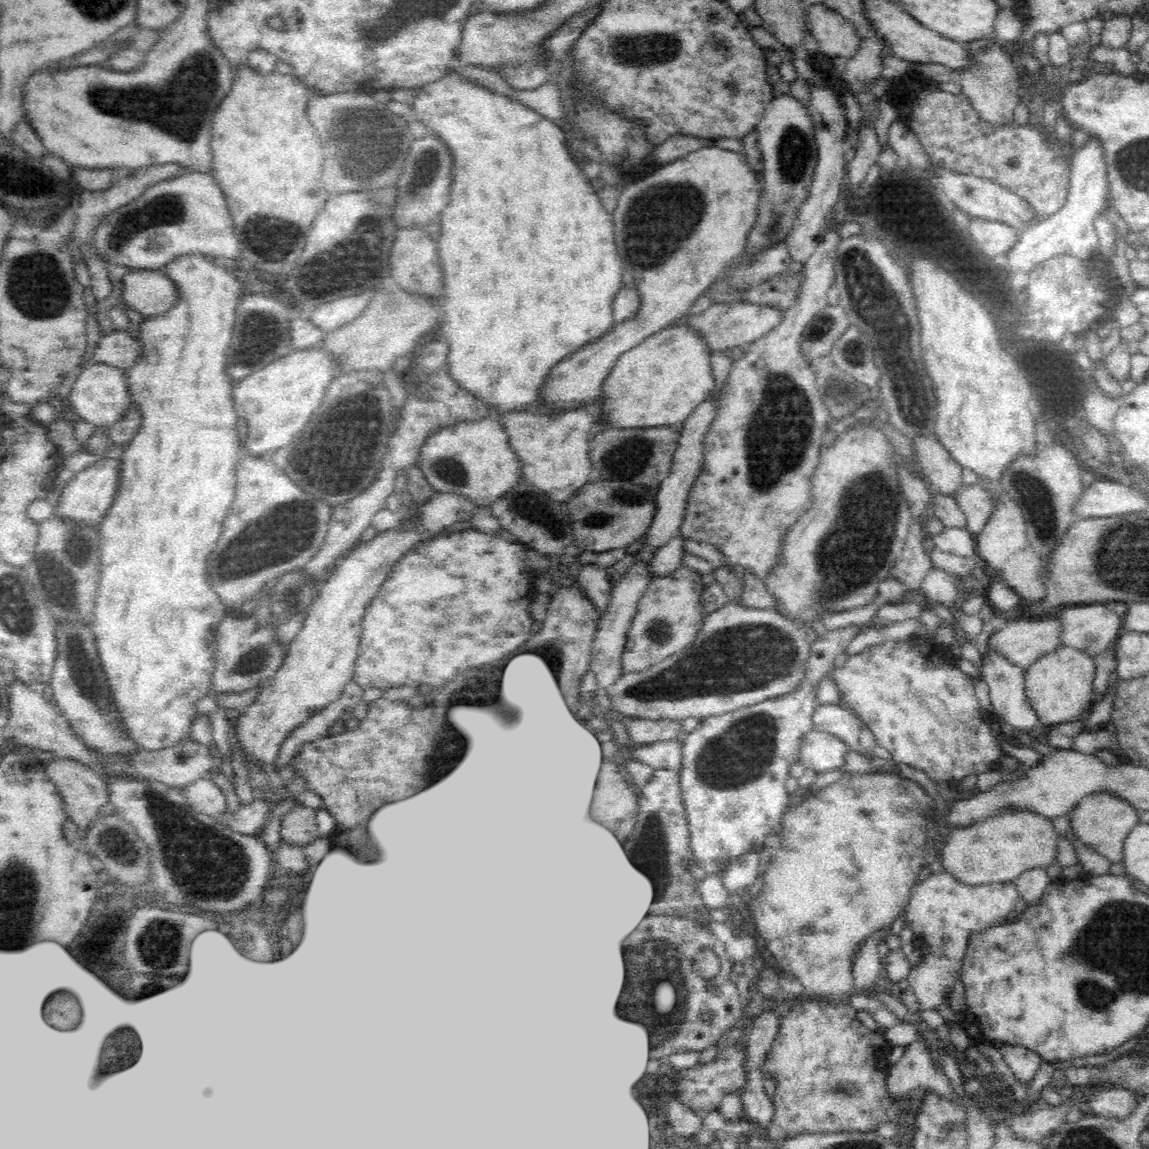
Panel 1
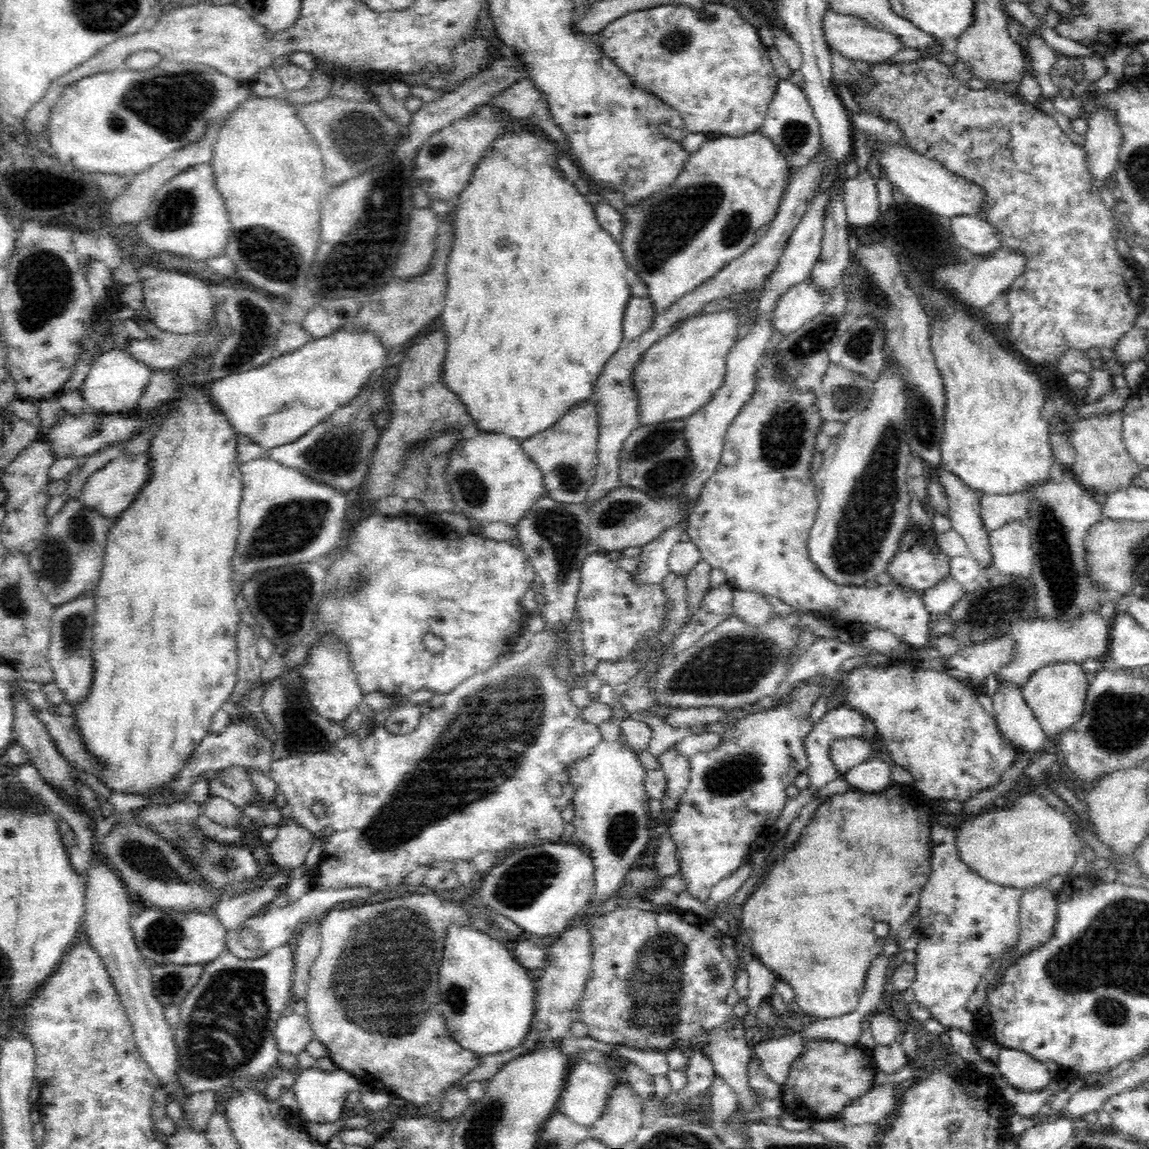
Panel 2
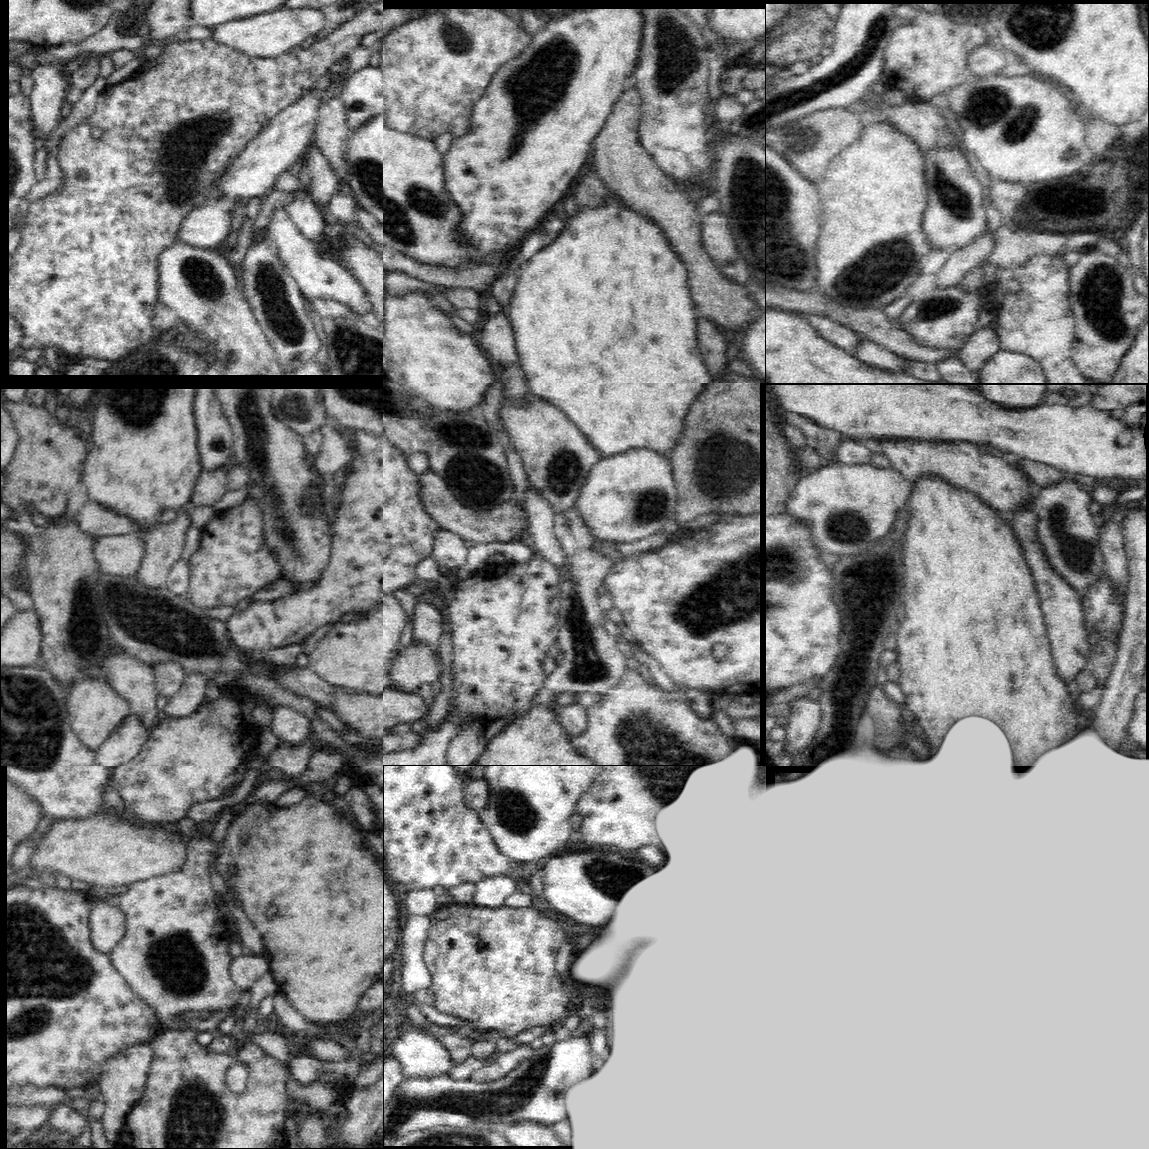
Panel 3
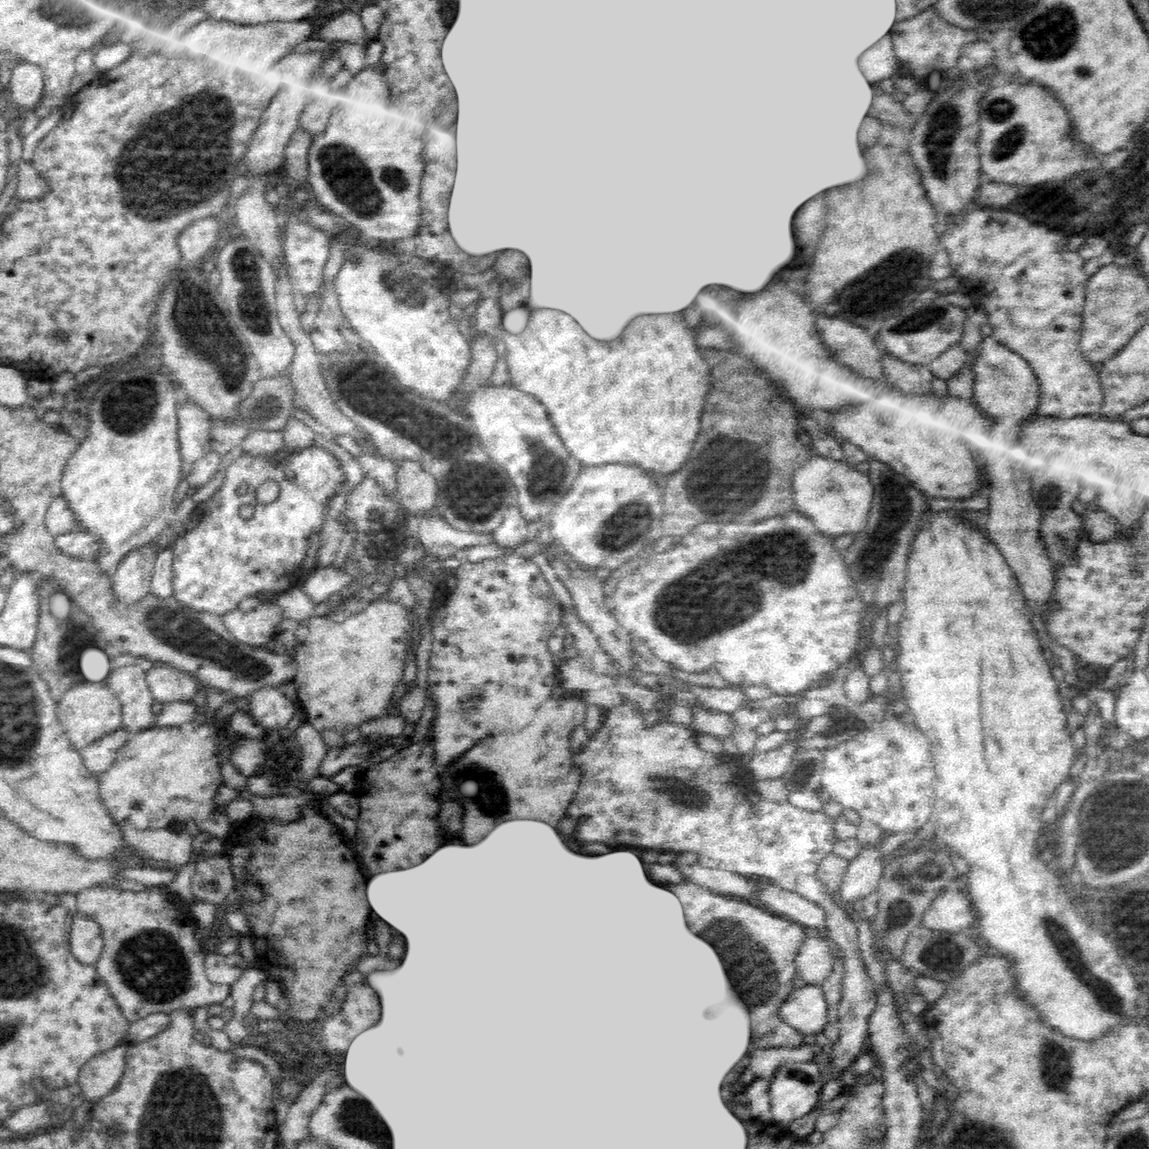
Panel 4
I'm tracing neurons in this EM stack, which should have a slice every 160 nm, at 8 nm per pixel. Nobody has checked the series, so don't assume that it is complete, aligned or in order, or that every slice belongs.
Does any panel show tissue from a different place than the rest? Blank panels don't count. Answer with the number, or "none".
none

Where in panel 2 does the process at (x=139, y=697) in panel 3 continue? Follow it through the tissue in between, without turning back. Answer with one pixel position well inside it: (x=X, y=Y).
(x=1039, y=642)

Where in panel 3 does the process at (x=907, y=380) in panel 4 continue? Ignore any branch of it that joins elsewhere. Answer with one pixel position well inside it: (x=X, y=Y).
(x=866, y=352)

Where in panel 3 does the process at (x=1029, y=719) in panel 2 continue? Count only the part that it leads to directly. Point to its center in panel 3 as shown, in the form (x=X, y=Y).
(x=124, y=744)

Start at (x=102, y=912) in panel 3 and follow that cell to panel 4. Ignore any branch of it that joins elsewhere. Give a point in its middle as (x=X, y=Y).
(x=85, y=940)

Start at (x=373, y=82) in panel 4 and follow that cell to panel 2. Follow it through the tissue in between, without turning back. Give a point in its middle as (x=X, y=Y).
(x=791, y=123)

